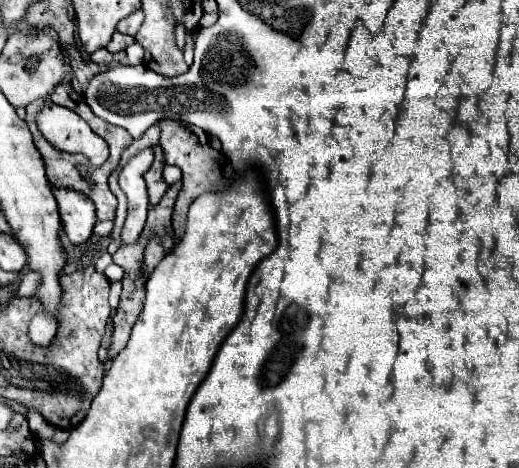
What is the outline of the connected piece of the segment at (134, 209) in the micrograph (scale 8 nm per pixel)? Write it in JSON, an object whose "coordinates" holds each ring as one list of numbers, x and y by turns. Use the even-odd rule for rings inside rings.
{"coordinates":[[147,147,141,153,137,153,119,173,119,187,127,195,129,211,127,211,127,221,123,225,121,237,117,241,111,241,107,247,111,255,119,247,135,243,143,231,143,225,147,221,147,209,149,209,149,193,147,193,143,175,151,169,153,159,155,159,155,153,151,147]]}

